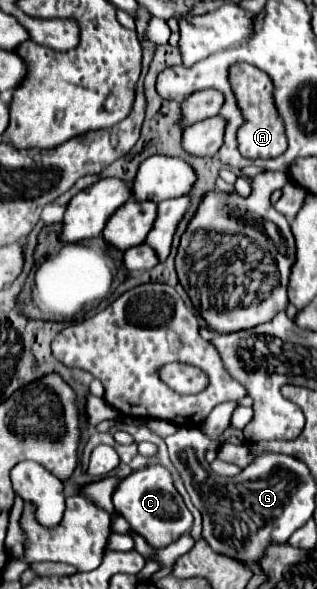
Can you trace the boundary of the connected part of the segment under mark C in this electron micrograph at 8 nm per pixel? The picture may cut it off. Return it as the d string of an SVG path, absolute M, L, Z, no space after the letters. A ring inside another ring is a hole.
M163 466L143 468L121 480L121 484L113 494L113 506L131 524L131 528L141 532L141 536L154 548L175 542L181 534L187 534L193 526L193 516L183 504L179 492L175 490L171 474Z

